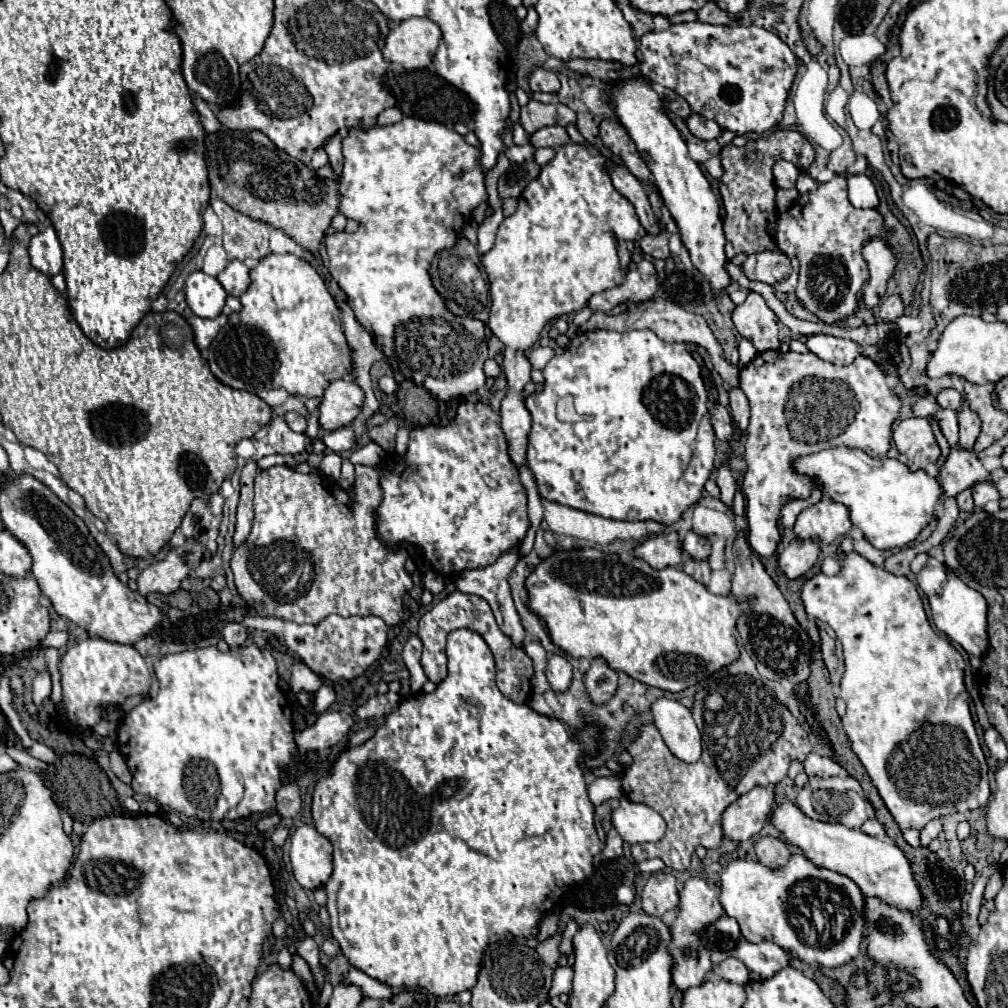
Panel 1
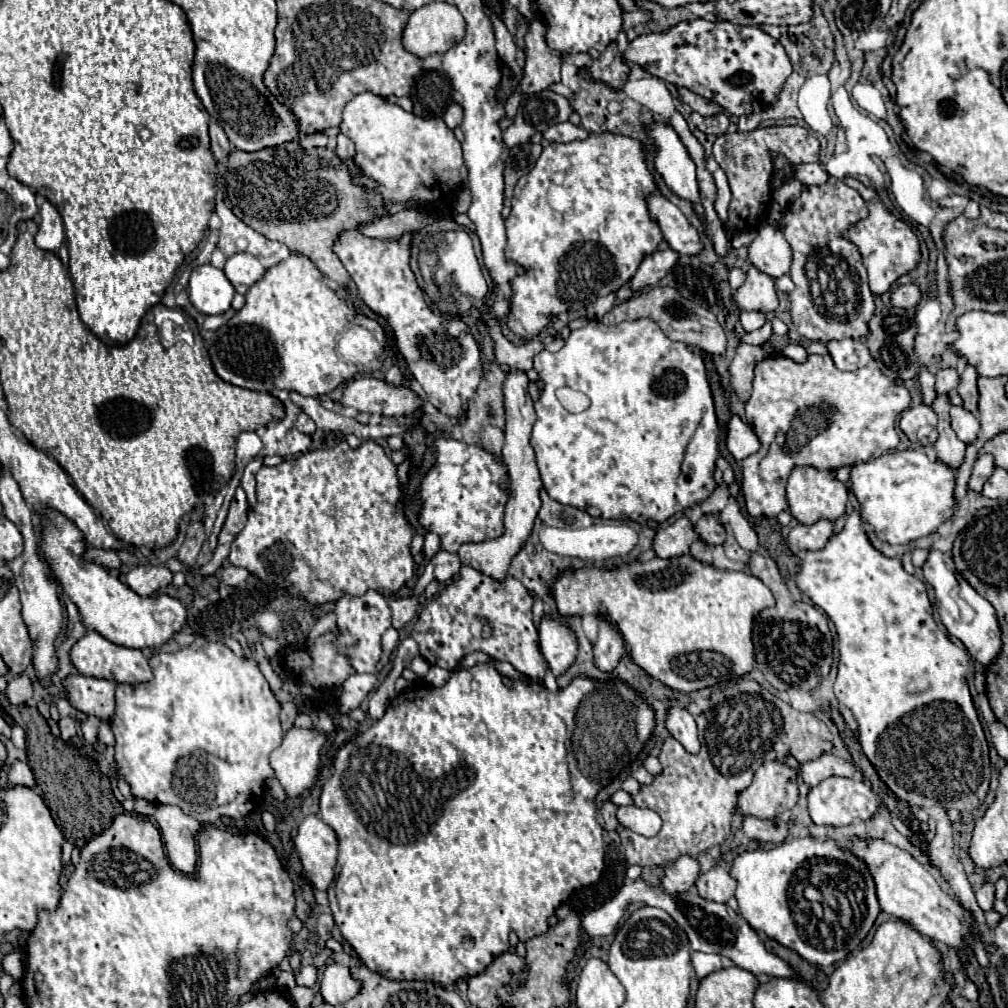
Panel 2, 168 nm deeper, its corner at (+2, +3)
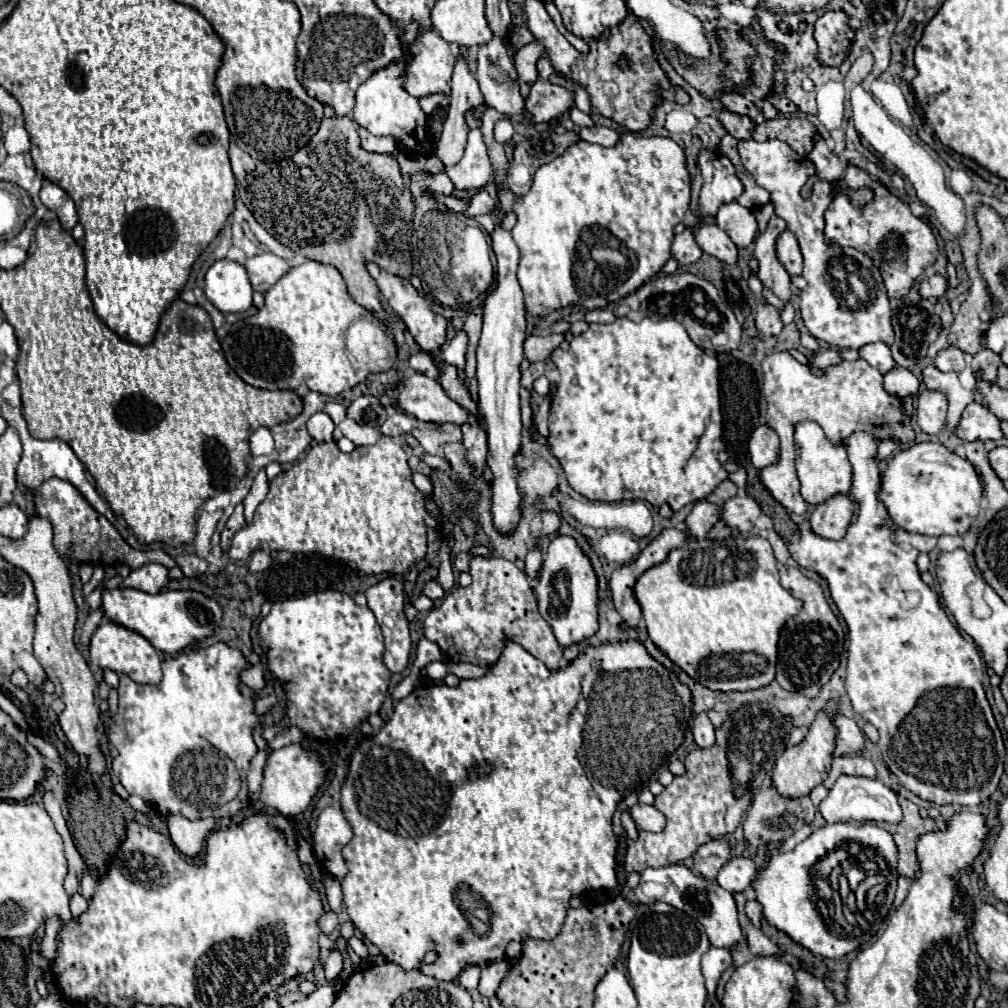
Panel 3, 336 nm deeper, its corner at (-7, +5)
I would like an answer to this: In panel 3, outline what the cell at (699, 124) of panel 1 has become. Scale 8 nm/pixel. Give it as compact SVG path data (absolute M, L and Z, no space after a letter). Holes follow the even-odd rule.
M720 112L720 122L722 126L738 140L748 140L752 138L752 130L754 130L754 122L748 116L740 116L734 112Z

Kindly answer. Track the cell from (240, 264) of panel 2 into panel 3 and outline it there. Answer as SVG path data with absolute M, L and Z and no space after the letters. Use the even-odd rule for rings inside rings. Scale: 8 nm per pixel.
M270 252L248 258L248 262L244 266L250 274L250 282L252 282L254 290L258 290L258 292L270 290L290 270L290 264L284 258L274 256Z

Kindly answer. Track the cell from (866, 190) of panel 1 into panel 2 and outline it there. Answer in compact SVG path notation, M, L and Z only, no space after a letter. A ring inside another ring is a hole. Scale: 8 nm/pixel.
M845 178L843 180L847 186L855 188L861 198L867 202L869 206L869 216L865 220L859 220L855 226L849 228L847 232L847 238L853 240L861 252L861 258L863 258L863 264L869 272L869 288L873 294L883 294L889 290L889 286L899 278L903 276L905 272L913 270L917 266L917 260L919 260L919 242L917 242L917 236L913 234L913 230L899 218L895 218L885 206L883 202L879 200L877 192L871 188L871 186L865 186L861 184L859 180L855 178Z

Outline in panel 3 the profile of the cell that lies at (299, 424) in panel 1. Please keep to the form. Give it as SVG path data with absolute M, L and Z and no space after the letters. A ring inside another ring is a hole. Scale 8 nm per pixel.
M318 412L308 420L308 434L316 442L332 442L332 432L334 432L334 422L326 412Z

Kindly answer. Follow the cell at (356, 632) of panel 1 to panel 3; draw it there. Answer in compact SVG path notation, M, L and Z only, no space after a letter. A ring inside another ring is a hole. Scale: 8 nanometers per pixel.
M384 578L366 590L366 598L368 598L370 610L374 612L378 624L382 626L382 632L384 632L384 640L386 640L384 662L390 672L402 672L410 662L410 650L412 650L408 620L404 616L404 586L396 578ZM382 620L384 620L384 624L382 624Z

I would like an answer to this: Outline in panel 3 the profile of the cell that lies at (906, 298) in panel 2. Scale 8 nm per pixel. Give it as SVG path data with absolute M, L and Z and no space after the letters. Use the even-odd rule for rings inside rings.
M932 274L930 278L922 280L920 284L920 294L928 300L936 300L940 296L944 296L948 290L948 278L940 276L940 274Z

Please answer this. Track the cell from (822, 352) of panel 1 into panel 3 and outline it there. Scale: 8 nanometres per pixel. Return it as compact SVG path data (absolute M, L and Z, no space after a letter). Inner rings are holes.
M876 342L876 344L868 344L868 346L862 346L860 350L860 356L872 366L872 368L878 368L878 372L886 374L890 372L896 364L894 364L894 358L890 356L890 348L882 342Z

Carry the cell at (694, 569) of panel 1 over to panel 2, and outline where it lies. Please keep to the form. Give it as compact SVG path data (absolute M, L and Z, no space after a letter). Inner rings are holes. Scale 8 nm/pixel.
M695 540L695 542L691 544L689 554L691 554L693 558L697 558L699 562L711 564L711 548L709 548L705 542L701 542L701 540Z

